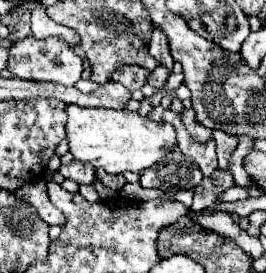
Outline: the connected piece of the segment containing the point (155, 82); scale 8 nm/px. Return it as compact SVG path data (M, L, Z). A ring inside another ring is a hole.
M159 65L153 73L151 73L151 77L149 77L149 83L153 85L153 87L157 87L157 89L161 89L165 83L167 83L167 77L171 75L171 71L167 69L167 67L163 67L163 65Z

